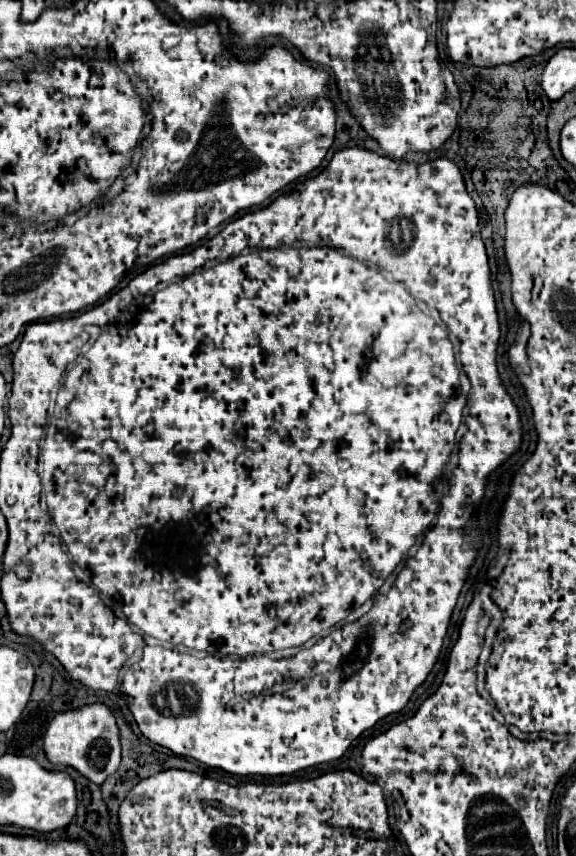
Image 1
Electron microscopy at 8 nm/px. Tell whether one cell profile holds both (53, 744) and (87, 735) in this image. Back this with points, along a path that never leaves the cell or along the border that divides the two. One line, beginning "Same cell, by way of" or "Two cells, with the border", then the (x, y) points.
Same cell, by way of (70, 732)

